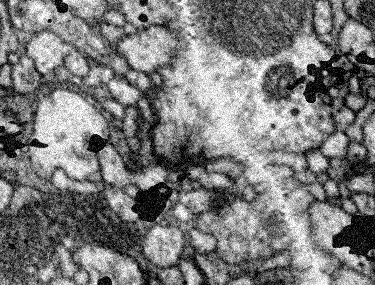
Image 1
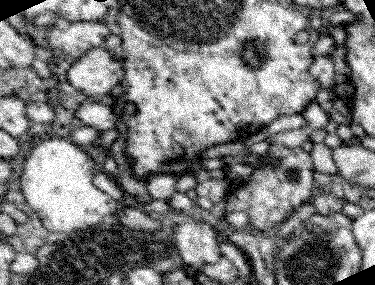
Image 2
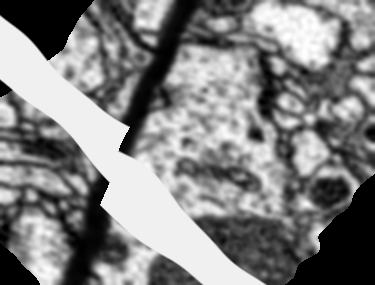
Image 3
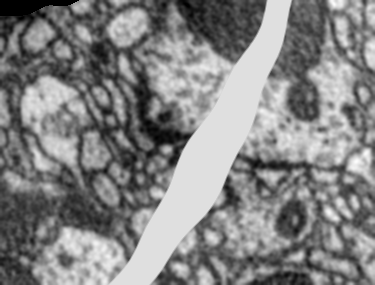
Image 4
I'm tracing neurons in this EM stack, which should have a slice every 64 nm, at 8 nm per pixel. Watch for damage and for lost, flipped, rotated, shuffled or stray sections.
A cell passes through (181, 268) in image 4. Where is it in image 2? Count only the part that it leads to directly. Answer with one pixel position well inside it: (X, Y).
(224, 272)

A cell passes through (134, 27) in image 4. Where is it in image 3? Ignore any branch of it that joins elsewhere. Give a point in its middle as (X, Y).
(308, 150)

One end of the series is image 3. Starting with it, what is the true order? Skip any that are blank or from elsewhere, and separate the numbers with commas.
3, 2, 1, 4

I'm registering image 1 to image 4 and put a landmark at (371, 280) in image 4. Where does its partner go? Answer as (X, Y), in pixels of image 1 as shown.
(346, 262)

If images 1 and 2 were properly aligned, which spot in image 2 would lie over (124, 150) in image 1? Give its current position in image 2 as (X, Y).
(124, 170)

